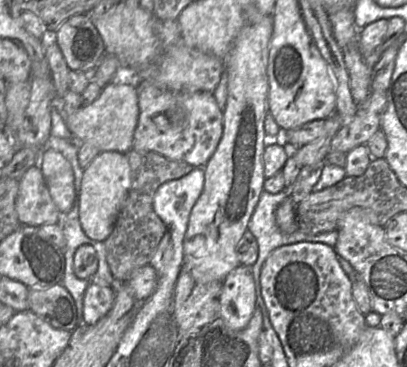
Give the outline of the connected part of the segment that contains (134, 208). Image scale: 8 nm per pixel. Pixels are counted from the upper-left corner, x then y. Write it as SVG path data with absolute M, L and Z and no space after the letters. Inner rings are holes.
M131 149L127 158L131 170L130 190L111 234L104 241L107 262L115 283L127 283L135 269L150 265L164 235L165 225L153 208L153 198L158 188L165 182L186 176L194 169L186 162L172 161L153 151Z

